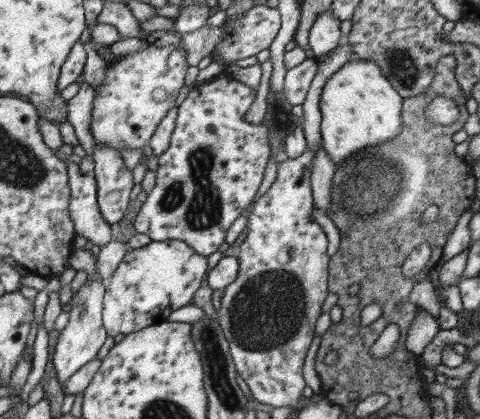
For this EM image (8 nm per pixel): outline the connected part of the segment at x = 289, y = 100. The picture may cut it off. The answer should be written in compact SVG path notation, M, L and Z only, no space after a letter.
M306 59L286 72L282 93L286 104L302 104L318 71L315 59Z

